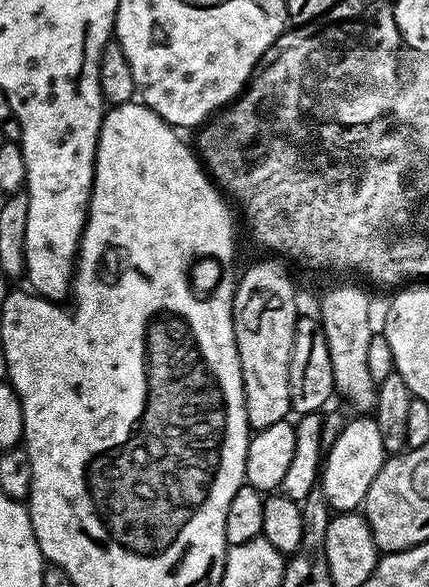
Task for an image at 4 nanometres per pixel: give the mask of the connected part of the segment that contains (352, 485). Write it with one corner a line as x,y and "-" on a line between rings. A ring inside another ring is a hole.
360,414
349,424
341,427
338,438
327,449
322,460
322,473
318,487
324,491
328,499
329,509
337,513
354,512
363,505
366,490
370,490
370,482
374,482
374,474
382,470
386,453
382,446
382,433
378,431
378,422
368,414

